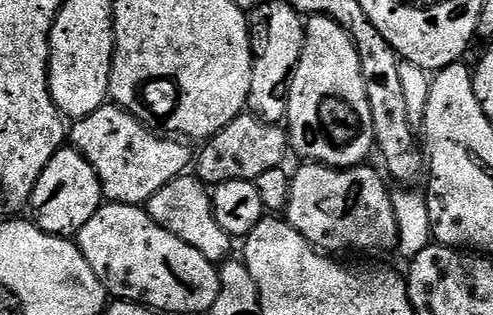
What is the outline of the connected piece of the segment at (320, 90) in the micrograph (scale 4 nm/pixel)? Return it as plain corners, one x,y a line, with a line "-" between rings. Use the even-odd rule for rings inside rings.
329,16
307,17
304,25
304,45
300,60
292,72
286,89
288,114
286,131
293,153
297,152
304,162
325,164
328,168
355,168
376,148
374,118
370,114
370,98
366,94
366,78
362,70
360,55
350,34

